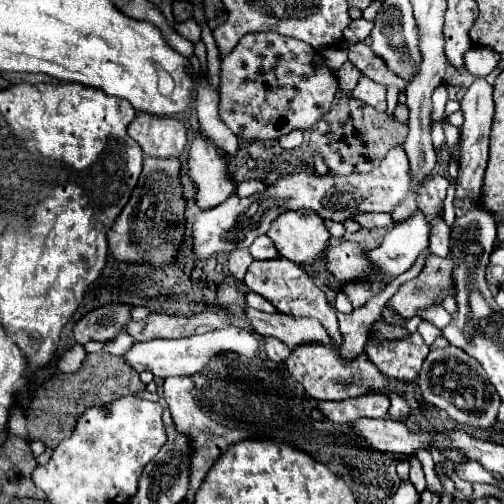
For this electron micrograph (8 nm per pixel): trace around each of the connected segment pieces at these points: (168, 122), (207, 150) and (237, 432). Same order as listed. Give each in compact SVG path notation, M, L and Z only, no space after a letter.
M137 113L127 133L149 157L179 157L187 145L187 129L175 117L151 117Z
M197 131L191 141L187 173L197 187L195 203L199 209L213 209L235 193L235 177L229 171L229 159L203 137L201 131Z
M167 377L163 379L163 395L165 395L165 401L169 405L169 411L173 415L173 421L175 421L175 427L177 431L181 433L187 433L189 437L193 437L193 457L191 457L191 483L189 483L189 491L187 491L187 501L193 503L195 499L195 493L197 489L201 487L207 471L215 465L217 457L221 457L225 453L225 449L229 449L229 445L241 441L241 439L247 439L247 437L253 437L251 433L247 433L245 429L229 429L229 427L223 427L215 421L211 421L199 407L197 403L197 395L195 395L195 385L191 381L191 377Z

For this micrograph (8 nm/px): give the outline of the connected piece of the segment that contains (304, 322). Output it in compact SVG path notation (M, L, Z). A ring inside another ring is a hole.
M245 307L243 313L247 315L247 325L255 329L255 333L263 337L265 335L275 337L285 345L289 345L291 349L305 341L329 343L329 335L317 319L283 315L283 313L263 313L253 307Z

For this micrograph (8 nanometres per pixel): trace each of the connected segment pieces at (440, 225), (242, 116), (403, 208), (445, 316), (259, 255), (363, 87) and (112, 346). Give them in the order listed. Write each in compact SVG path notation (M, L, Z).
M443 217L435 225L431 225L429 251L437 257L449 257L449 227L445 225Z
M271 31L247 33L239 39L235 49L227 57L221 57L219 117L239 139L273 141L295 129L311 129L319 121L319 117L323 117L323 113L331 109L335 93L337 79L327 69L327 65L323 65L319 51L293 37L283 37Z
M411 193L411 197L405 197L393 211L391 211L391 219L393 219L393 225L397 221L407 221L407 217L411 217L411 213L419 211L417 207L417 201L415 201L415 193Z
M441 305L432 306L426 310L420 311L418 316L431 321L433 325L440 329L444 329L452 319L451 315Z
M267 235L257 237L257 239L251 243L249 253L253 255L253 259L255 260L270 260L277 259L277 257L279 257L279 253L277 253L275 245L271 243L271 239L269 239Z
M365 75L359 77L357 87L353 89L351 95L355 99L359 99L359 101L365 101L367 105L371 105L375 109L381 109L381 111L387 109L387 105L385 105L385 85L375 83L369 77L365 77Z
M119 333L113 341L105 343L105 351L107 351L107 353L113 353L113 355L121 355L121 353L125 353L125 351L129 349L131 343L135 343L131 335L127 335L127 333Z

